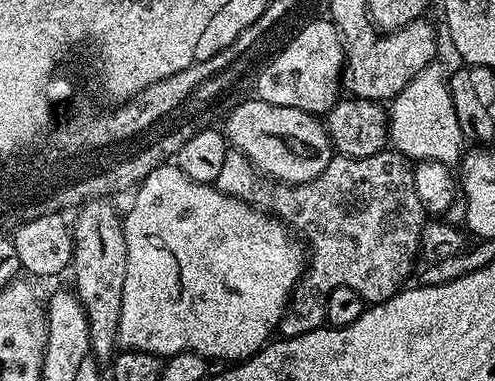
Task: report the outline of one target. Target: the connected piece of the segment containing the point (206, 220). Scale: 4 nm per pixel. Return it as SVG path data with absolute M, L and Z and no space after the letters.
M163 165L155 171L150 171L148 177L138 184L132 198L134 198L134 204L131 205L130 212L125 212L122 220L126 246L126 272L122 312L118 326L118 347L128 351L146 351L149 355L159 357L178 355L182 351L194 351L207 361L213 361L213 359L241 361L258 354L267 343L271 342L278 322L282 320L282 314L286 311L286 304L290 301L290 292L294 290L295 283L302 278L304 251L301 246L298 248L294 244L295 236L290 228L281 219L267 215L265 211L258 211L249 203L228 197L219 191L217 186L192 181L177 165Z

